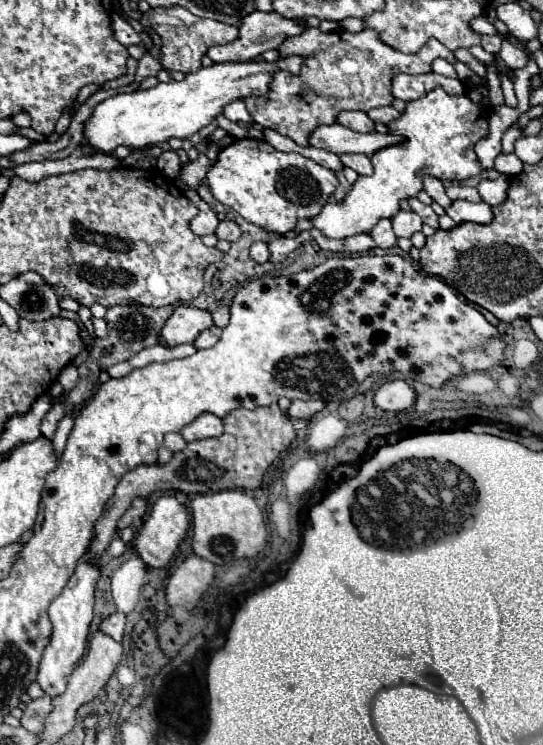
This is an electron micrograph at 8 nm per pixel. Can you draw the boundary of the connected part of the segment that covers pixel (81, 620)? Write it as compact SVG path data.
M84 557L78 563L74 575L70 577L70 581L62 589L62 593L50 603L50 609L48 609L48 615L50 615L50 621L52 621L52 635L50 635L50 643L42 651L36 683L50 697L58 697L58 695L64 693L66 683L68 683L68 675L72 673L74 665L84 655L86 637L88 637L88 631L90 631L90 623L94 619L94 613L92 613L94 589L96 589L96 581L100 577L100 569L98 569L98 565L88 565L86 559L88 557Z

